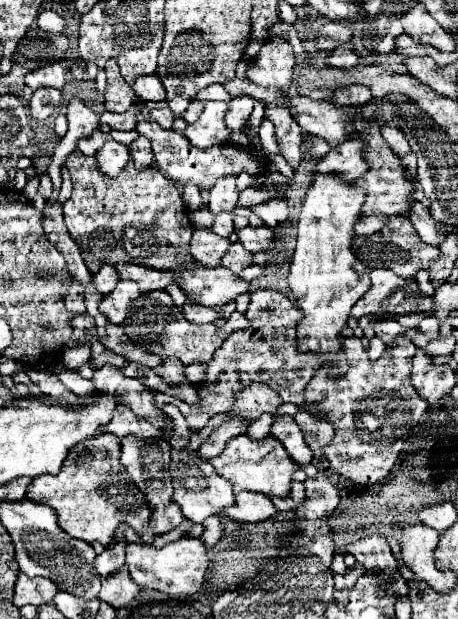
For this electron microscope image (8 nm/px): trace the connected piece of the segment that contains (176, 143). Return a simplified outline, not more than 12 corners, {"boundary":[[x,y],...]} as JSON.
{"boundary":[[142,109],[136,131],[150,139],[158,169],[208,191],[238,175],[232,143],[196,149]]}

